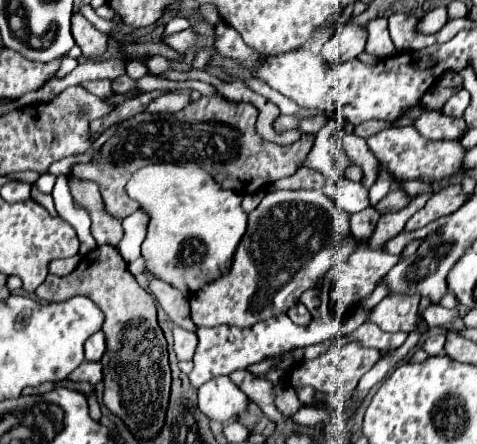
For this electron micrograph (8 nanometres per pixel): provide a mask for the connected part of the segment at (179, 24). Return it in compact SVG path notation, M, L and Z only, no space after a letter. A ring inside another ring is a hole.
M172 18L172 20L166 24L162 38L172 36L172 34L176 34L176 32L182 32L182 30L186 30L188 26L190 26L190 24L188 24L188 20L184 20L184 18Z

